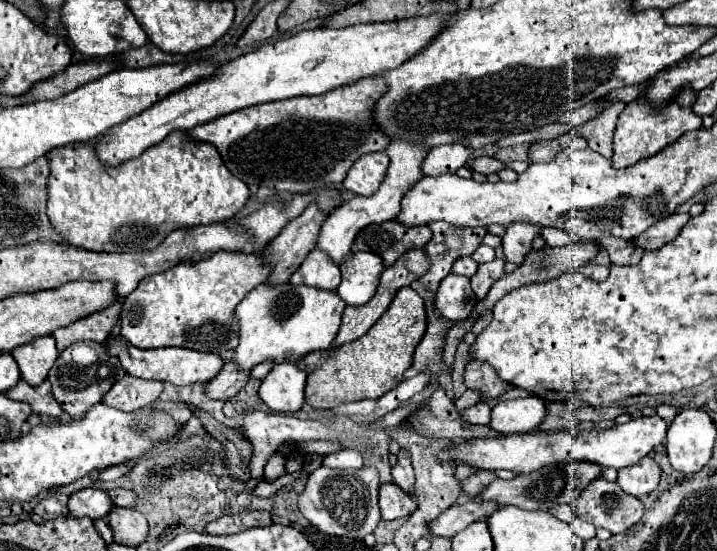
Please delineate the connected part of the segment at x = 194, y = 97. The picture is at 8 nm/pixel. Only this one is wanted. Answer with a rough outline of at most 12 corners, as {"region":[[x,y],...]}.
{"region":[[448,14],[316,28],[222,64],[96,138],[118,166],[174,130],[396,68]]}

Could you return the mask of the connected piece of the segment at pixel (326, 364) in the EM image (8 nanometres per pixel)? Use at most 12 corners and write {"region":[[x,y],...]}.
{"region":[[412,288],[364,338],[306,354],[306,402],[336,408],[404,380],[428,314]]}

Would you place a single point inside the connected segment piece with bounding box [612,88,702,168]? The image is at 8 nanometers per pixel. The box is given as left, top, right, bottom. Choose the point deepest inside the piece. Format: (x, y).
(641, 132)

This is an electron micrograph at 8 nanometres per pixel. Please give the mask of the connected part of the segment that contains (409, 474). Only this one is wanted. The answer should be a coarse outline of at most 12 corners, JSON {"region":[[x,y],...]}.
{"region":[[400,450],[392,468],[392,482],[414,496],[414,478],[408,454]]}

